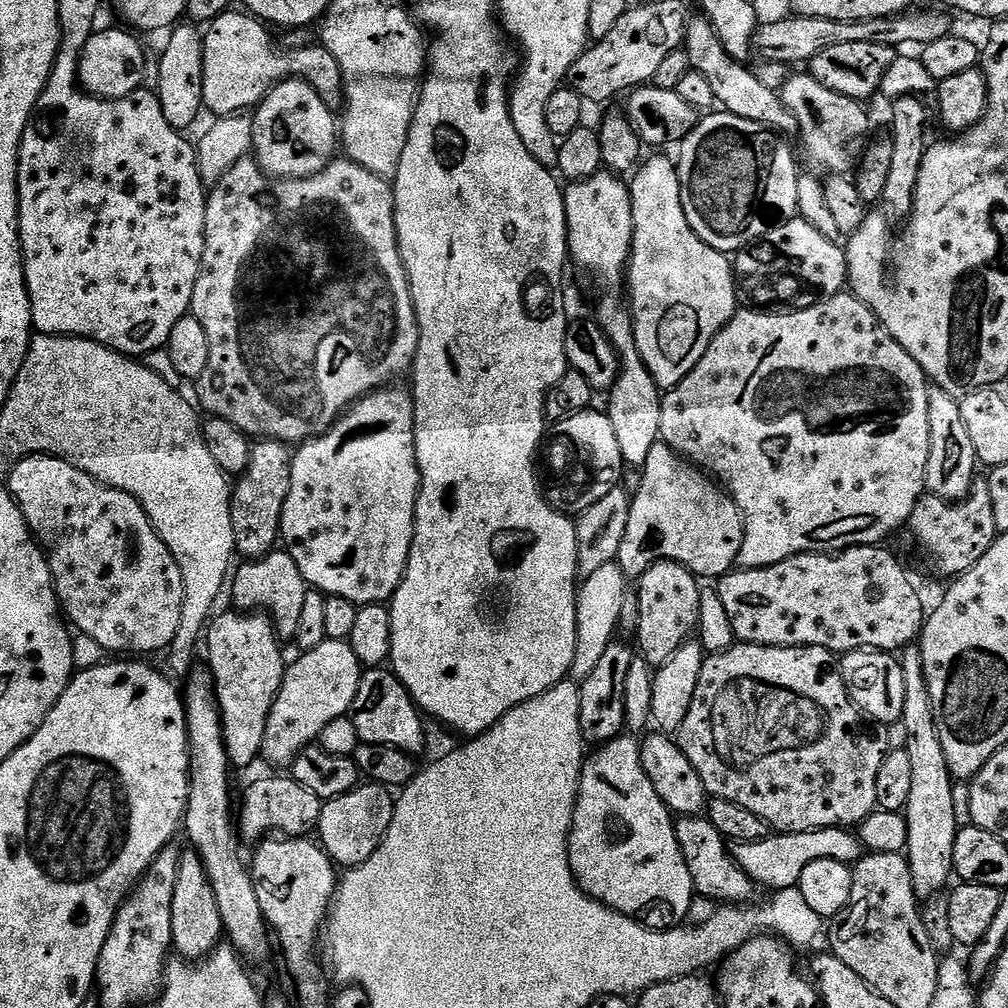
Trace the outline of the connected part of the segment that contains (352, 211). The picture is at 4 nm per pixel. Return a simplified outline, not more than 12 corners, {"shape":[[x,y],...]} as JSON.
{"shape":[[392,184],[208,192],[194,400],[299,446],[420,345]]}

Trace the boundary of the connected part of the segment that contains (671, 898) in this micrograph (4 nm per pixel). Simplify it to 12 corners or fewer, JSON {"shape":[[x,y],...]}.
{"shape":[[621,734],[585,759],[568,861],[661,930],[696,887],[673,813]]}

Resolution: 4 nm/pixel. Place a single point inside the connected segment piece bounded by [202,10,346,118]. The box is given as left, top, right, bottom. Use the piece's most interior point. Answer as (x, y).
(242, 65)

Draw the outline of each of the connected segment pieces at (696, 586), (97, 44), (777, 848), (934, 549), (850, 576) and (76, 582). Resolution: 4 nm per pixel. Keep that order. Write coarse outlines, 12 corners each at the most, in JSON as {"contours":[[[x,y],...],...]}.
{"contours":[[[661,560],[638,581],[639,655],[665,664],[696,632],[702,584]],[[123,27],[93,32],[78,84],[100,100],[145,87],[148,56]],[[819,828],[733,843],[753,885],[797,887],[810,862],[852,866],[855,831]],[[987,479],[953,502],[921,496],[913,538],[961,576],[998,535]],[[887,547],[732,570],[737,641],[899,653],[926,607]],[[57,456],[7,473],[67,623],[108,654],[178,634],[142,506]]]}

